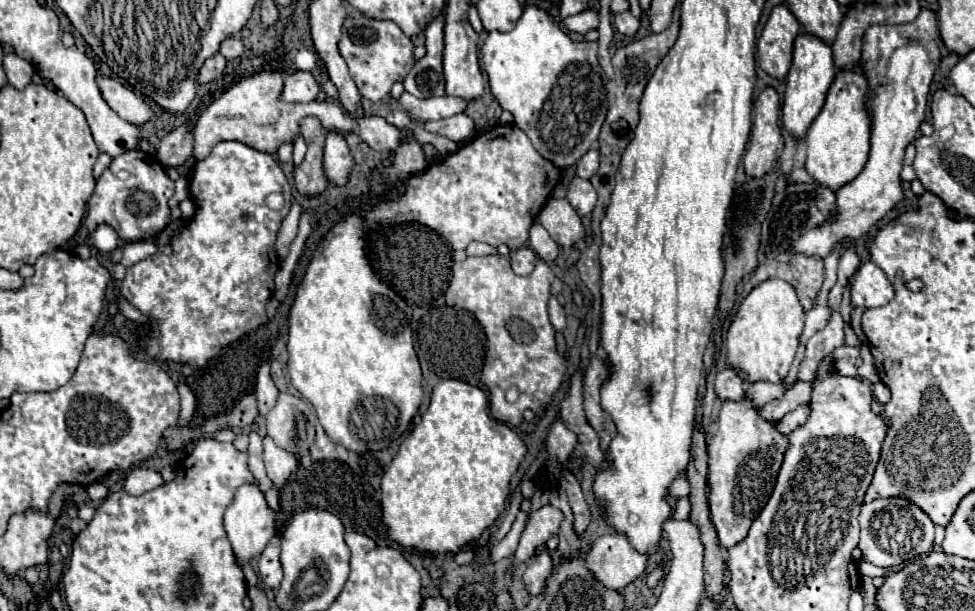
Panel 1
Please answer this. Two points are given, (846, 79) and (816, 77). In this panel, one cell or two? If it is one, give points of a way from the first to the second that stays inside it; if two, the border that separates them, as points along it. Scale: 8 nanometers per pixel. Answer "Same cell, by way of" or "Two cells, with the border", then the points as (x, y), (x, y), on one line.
Two cells, with the border (801, 140), (809, 126), (813, 123), (813, 120), (817, 117), (817, 114), (821, 112), (829, 86), (831, 86), (832, 81), (835, 79), (837, 70)

